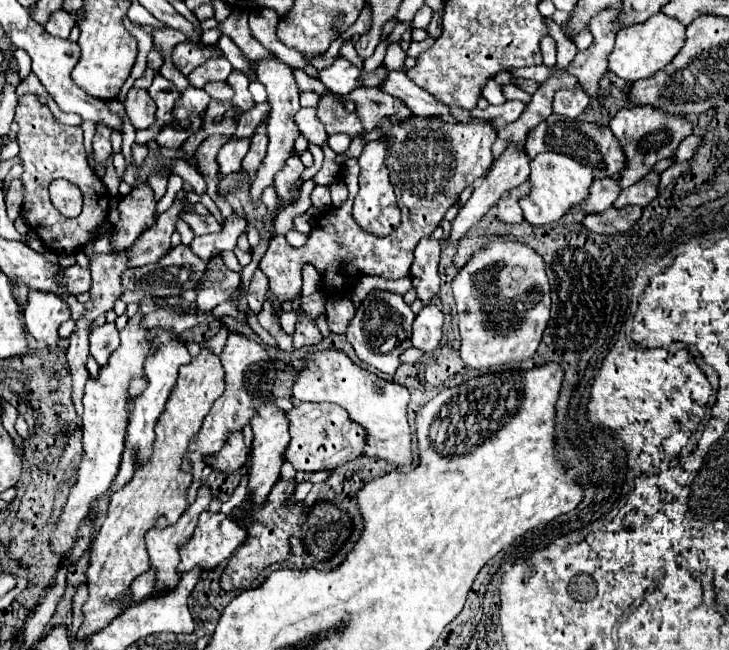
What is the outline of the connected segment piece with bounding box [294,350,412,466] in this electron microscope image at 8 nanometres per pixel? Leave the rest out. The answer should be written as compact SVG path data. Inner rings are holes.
M340 350L308 352L304 364L306 368L298 374L298 380L294 384L296 402L334 402L342 406L354 422L368 430L364 454L378 456L398 466L408 466L412 462L412 434L406 416L410 392L404 386L396 382L386 382L376 374L356 366Z

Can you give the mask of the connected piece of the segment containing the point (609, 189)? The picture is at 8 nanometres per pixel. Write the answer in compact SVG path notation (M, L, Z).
M600 178L594 180L592 188L590 188L590 196L578 204L578 210L586 210L586 212L604 212L606 208L610 208L614 204L614 200L618 198L618 192L622 188L618 186L618 182L614 178Z

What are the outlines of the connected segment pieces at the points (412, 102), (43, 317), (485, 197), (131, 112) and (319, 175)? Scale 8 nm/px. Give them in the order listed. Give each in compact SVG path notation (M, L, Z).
M392 70L388 74L388 80L386 84L382 86L384 92L400 98L412 112L414 116L424 116L424 118L440 118L440 120L446 120L446 122L460 122L452 116L450 108L446 104L442 104L440 100L436 100L434 96L428 96L426 90L418 88L404 72L396 72Z
M32 290L28 294L24 322L28 334L32 334L38 342L44 342L46 346L56 346L60 338L58 328L66 320L70 320L70 308L64 298L38 290Z
M510 144L510 146L506 148L506 152L500 156L500 160L494 164L494 168L484 176L482 184L478 182L478 186L476 186L472 198L460 208L458 216L456 216L454 222L452 222L452 230L450 230L450 236L448 236L446 242L458 242L462 236L466 236L468 230L470 230L472 226L476 226L476 224L486 216L486 212L488 212L494 204L498 204L502 192L508 192L508 190L520 186L522 182L528 180L528 176L530 176L530 160L528 160L528 156L522 154L522 152L518 152L518 148Z
M130 88L126 100L124 100L124 110L132 122L134 128L150 128L154 124L154 114L156 114L156 104L150 98L148 90L142 88Z
M327 141L322 146L324 160L321 169L313 176L316 185L329 186L339 172L339 167L336 164L337 154L328 146Z

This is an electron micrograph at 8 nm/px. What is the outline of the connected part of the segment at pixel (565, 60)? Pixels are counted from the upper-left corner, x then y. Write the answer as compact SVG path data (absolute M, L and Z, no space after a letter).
M545 18L549 28L549 35L556 40L556 52L558 52L558 64L556 68L566 68L572 58L578 54L578 48L574 42L566 40L566 36L560 30L560 27L551 19Z

